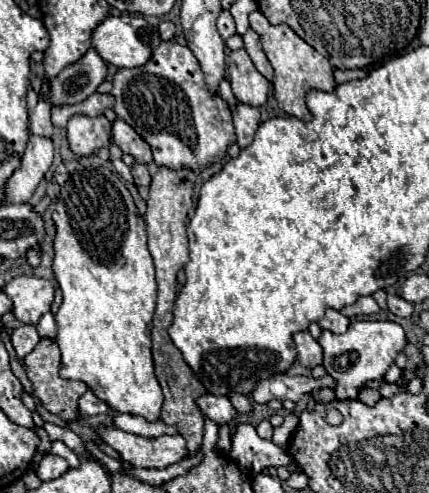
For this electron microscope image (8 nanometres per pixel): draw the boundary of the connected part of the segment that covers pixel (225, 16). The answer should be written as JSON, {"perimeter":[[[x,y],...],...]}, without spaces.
{"perimeter":[[[221,11],[217,19],[217,30],[223,39],[229,39],[231,35],[235,35],[235,21],[229,11]]]}

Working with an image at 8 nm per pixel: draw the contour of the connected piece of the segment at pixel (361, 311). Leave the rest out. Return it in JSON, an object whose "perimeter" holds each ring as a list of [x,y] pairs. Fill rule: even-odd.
{"perimeter":[[[359,297],[353,305],[341,309],[343,315],[347,317],[353,317],[353,315],[371,315],[371,313],[377,313],[379,311],[379,305],[375,303],[373,297]]]}

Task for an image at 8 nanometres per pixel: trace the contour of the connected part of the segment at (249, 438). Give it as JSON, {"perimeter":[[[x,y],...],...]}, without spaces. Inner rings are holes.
{"perimeter":[[[241,423],[235,435],[231,435],[231,443],[231,459],[243,469],[243,473],[251,473],[251,477],[265,467],[287,467],[291,463],[291,455],[275,443],[261,439],[253,425]]]}

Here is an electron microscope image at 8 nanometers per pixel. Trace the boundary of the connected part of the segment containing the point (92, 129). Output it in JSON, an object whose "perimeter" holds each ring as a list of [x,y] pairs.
{"perimeter":[[[71,117],[71,121],[67,123],[67,141],[73,155],[91,157],[97,149],[111,143],[111,123],[105,117]]]}

